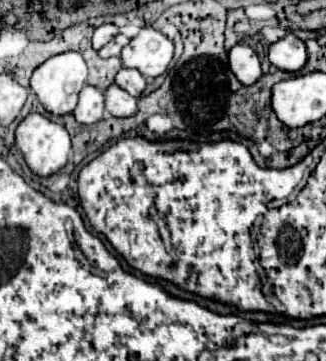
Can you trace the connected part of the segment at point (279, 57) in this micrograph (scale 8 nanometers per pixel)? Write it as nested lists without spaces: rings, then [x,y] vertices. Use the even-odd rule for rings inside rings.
[[[289,31],[277,43],[269,45],[267,57],[277,69],[293,73],[293,71],[299,71],[305,65],[307,49],[305,49],[305,43]]]

